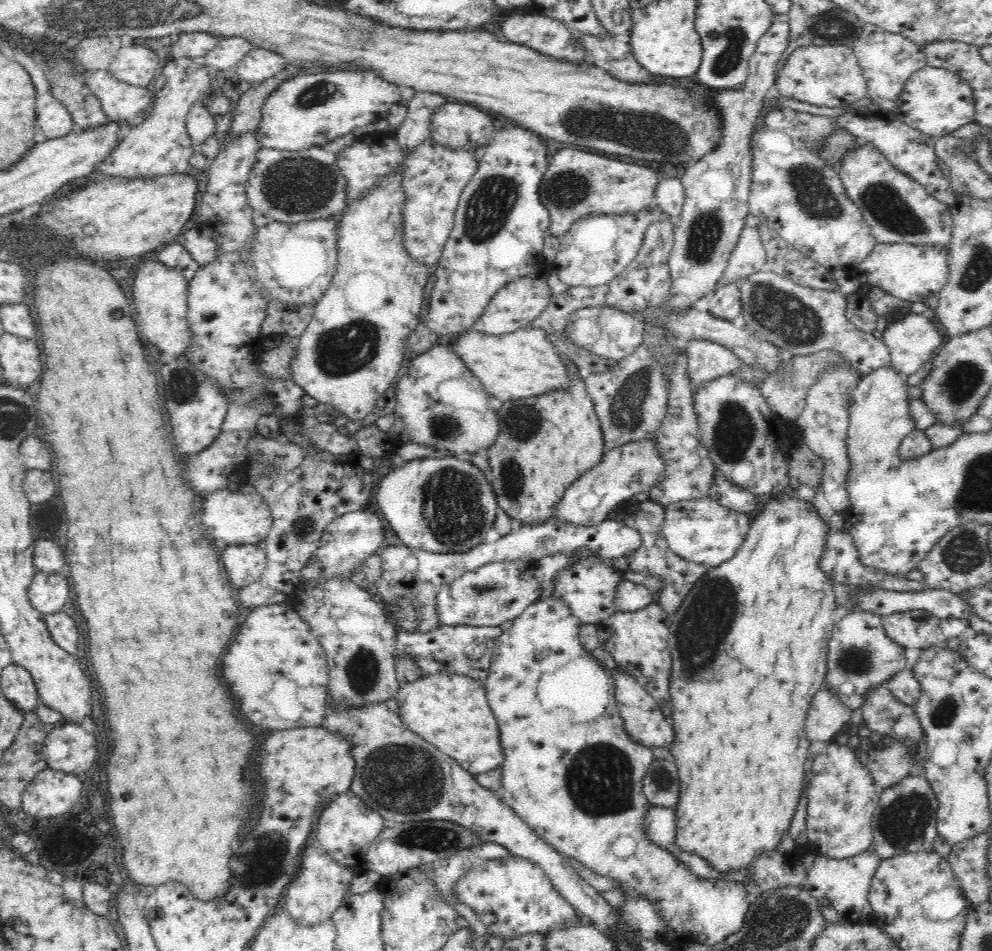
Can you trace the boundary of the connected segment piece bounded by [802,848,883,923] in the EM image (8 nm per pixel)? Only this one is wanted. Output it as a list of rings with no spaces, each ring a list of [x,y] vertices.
[[[872,848],[862,854],[856,854],[850,858],[836,860],[819,855],[807,872],[803,888],[818,900],[828,900],[831,907],[844,919],[850,919],[856,923],[869,922],[872,916],[872,905],[868,902],[868,892],[872,876],[876,874],[876,868],[880,864],[880,858]]]

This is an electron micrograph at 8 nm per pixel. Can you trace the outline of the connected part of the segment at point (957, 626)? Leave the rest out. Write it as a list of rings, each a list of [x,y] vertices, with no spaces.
[[[908,610],[883,616],[886,636],[902,648],[926,649],[970,633],[966,619],[941,619],[926,610]]]

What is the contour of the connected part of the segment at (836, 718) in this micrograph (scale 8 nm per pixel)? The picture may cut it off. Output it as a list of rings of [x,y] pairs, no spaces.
[[[824,686],[810,704],[806,718],[808,738],[825,744],[835,740],[849,727],[851,711],[832,689]]]

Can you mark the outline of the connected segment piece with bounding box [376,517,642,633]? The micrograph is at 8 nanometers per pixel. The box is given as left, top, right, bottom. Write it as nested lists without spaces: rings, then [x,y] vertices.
[[[554,517],[541,525],[522,525],[515,532],[501,536],[495,542],[477,544],[469,551],[461,553],[440,554],[422,549],[410,548],[406,545],[382,546],[378,551],[381,558],[382,574],[377,580],[377,596],[395,606],[398,598],[411,598],[420,601],[420,624],[418,632],[425,633],[438,628],[440,621],[436,614],[437,595],[444,584],[460,578],[465,572],[476,570],[491,562],[518,561],[544,558],[556,553],[573,553],[581,548],[590,549],[600,557],[618,558],[636,550],[642,544],[641,534],[616,520],[606,520],[598,526],[582,526]]]

